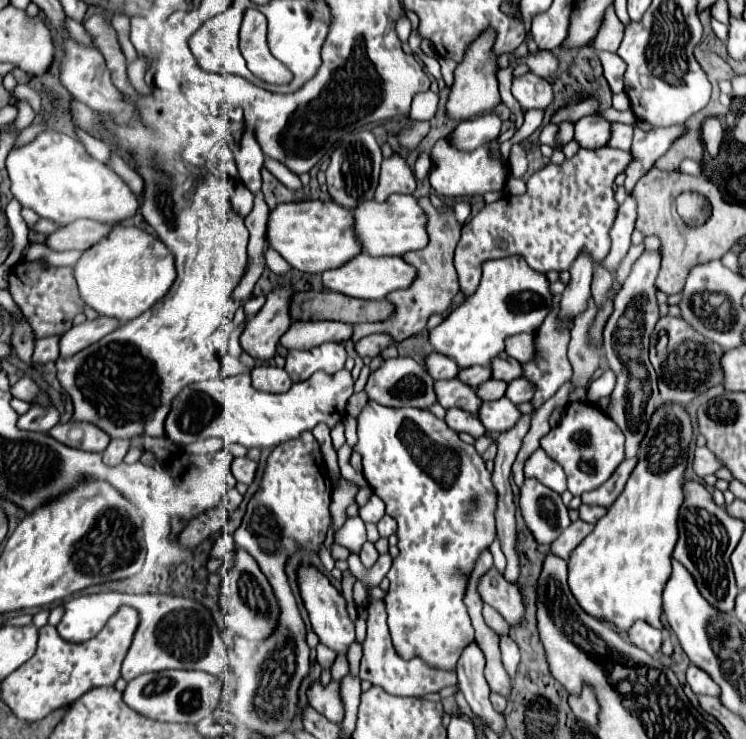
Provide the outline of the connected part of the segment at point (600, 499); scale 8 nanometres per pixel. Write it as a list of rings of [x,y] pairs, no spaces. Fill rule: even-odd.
[[[627,458],[627,460],[623,460],[623,462],[617,466],[617,470],[611,474],[611,478],[609,478],[603,486],[599,486],[599,488],[593,490],[593,492],[585,492],[585,494],[581,496],[581,500],[583,500],[585,504],[599,504],[599,506],[609,508],[609,506],[617,500],[617,496],[623,492],[623,486],[625,486],[631,470],[635,468],[635,464],[637,464],[637,458]]]

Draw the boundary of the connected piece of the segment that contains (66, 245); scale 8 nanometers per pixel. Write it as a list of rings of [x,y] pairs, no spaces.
[[[83,218],[83,220],[71,222],[69,226],[63,226],[57,232],[53,232],[47,238],[47,246],[53,250],[59,250],[59,252],[61,250],[87,250],[97,240],[109,236],[111,230],[113,230],[113,226],[109,226],[109,224],[101,224],[101,222]]]

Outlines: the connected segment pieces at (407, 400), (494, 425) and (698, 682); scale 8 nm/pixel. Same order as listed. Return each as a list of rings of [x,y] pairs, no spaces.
[[[391,358],[381,364],[377,372],[371,372],[365,392],[371,400],[383,406],[413,406],[413,408],[431,408],[437,404],[437,394],[433,390],[435,380],[429,376],[423,364],[415,362],[413,358]]]
[[[501,398],[495,402],[483,402],[479,408],[479,420],[483,420],[483,426],[493,432],[511,430],[521,420],[519,408],[509,402],[509,398]]]
[[[693,664],[687,668],[687,682],[695,694],[709,694],[713,698],[719,698],[721,694],[721,690],[717,690],[717,684],[709,678],[709,674],[701,672],[701,668]]]

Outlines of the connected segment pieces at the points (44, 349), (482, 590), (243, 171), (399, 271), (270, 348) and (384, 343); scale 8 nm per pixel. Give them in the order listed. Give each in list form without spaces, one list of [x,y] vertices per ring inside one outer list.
[[[49,336],[35,342],[35,352],[33,352],[35,364],[55,362],[57,358],[59,358],[59,336]]]
[[[495,568],[489,570],[479,582],[479,594],[483,602],[493,606],[511,626],[525,620],[525,604],[519,588],[503,578]]]
[[[251,130],[243,132],[241,144],[239,144],[239,152],[235,154],[235,162],[237,162],[237,172],[239,178],[243,182],[245,188],[249,188],[253,194],[257,194],[261,190],[261,166],[263,166],[263,152],[253,136]]]
[[[365,252],[355,256],[353,260],[349,260],[347,264],[343,264],[343,266],[339,266],[335,270],[323,272],[323,284],[329,290],[349,294],[353,298],[363,298],[363,300],[383,300],[393,290],[409,288],[413,284],[413,278],[415,278],[415,266],[405,262],[401,256],[373,258],[373,256],[365,254]]]
[[[291,286],[273,288],[265,306],[249,320],[241,334],[241,348],[255,360],[269,362],[277,354],[277,342],[281,334],[291,326],[289,318],[289,294]]]
[[[369,334],[365,338],[361,338],[355,344],[355,350],[359,352],[359,356],[369,356],[375,358],[381,350],[385,350],[387,346],[393,344],[393,336],[391,334]]]

